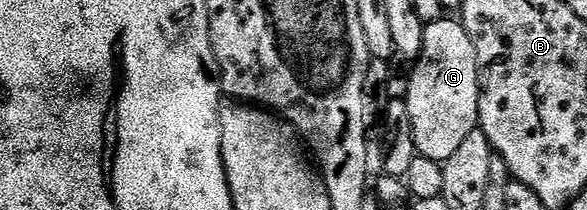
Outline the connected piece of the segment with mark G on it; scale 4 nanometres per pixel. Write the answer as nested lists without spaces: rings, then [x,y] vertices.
[[[443,17],[435,23],[425,24],[424,45],[413,67],[414,72],[409,72],[408,75],[410,84],[405,100],[414,134],[414,149],[417,154],[443,164],[448,157],[452,157],[452,153],[456,153],[456,148],[464,142],[464,137],[468,137],[468,133],[472,133],[478,127],[476,49],[457,18]]]

